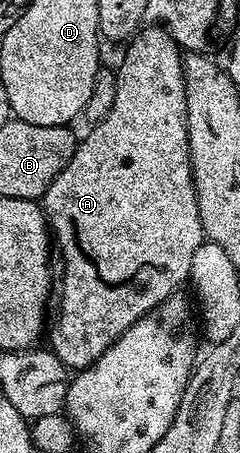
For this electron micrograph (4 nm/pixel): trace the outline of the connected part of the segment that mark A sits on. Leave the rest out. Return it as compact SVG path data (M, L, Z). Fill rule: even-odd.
M164 26L142 27L126 48L121 65L115 68L117 89L110 113L86 131L71 162L43 197L56 251L58 248L65 259L65 273L59 276L61 309L57 321L52 321L48 329L47 344L69 370L91 366L139 318L174 295L180 289L177 287L189 280L191 258L206 239L193 185L193 167L189 165L182 49Z

